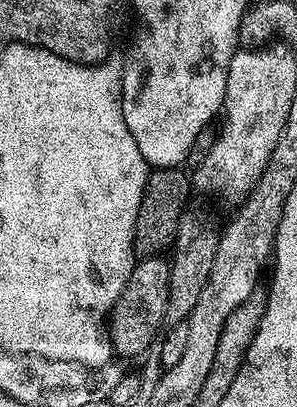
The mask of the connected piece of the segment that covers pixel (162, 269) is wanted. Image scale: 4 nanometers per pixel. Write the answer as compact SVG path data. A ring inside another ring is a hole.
M165 257L135 261L134 271L128 276L128 284L124 284L124 292L120 292L114 309L108 315L108 337L115 355L138 354L150 345L155 345L166 321L169 283L170 264Z

